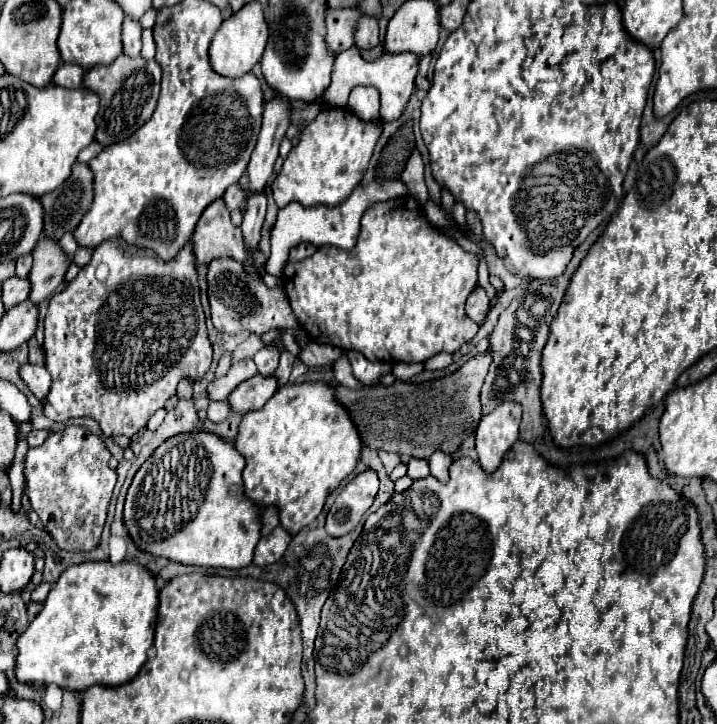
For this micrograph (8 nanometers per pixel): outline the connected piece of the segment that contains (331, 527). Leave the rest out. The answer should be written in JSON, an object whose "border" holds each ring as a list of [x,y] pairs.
{"border":[[[372,469],[356,475],[336,497],[326,517],[326,529],[332,537],[350,533],[362,519],[362,515],[374,503],[378,493],[378,475]]]}

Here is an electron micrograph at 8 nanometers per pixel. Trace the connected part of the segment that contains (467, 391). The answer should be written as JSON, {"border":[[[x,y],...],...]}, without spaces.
{"border":[[[486,351],[472,357],[456,373],[428,383],[396,381],[394,385],[348,389],[334,381],[334,397],[348,411],[366,447],[428,459],[436,449],[454,453],[466,437],[474,435],[480,421],[480,387],[490,363],[492,355]]]}

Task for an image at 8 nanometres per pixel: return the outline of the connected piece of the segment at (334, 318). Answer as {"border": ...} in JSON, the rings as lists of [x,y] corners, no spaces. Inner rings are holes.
{"border":[[[408,195],[368,207],[354,249],[342,251],[324,245],[312,257],[288,263],[282,277],[296,319],[312,341],[360,351],[370,361],[424,363],[440,351],[458,351],[478,331],[478,325],[464,311],[466,297],[478,283],[478,257],[464,251],[456,239],[434,231],[422,207]],[[342,267],[346,273],[338,275]],[[356,267],[360,267],[360,275],[352,275]]]}

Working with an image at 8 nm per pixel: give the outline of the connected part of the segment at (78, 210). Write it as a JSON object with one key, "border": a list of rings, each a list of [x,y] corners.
{"border":[[[72,165],[72,175],[60,189],[40,197],[44,207],[44,237],[58,241],[66,231],[76,229],[92,205],[94,175],[88,165]]]}

